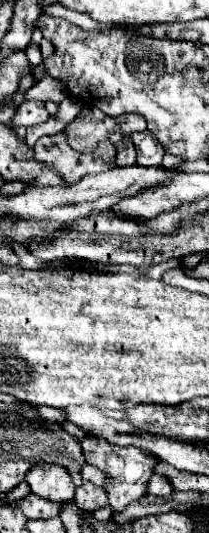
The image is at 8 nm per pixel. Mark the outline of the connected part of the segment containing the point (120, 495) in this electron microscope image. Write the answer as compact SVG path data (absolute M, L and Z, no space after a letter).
M87 436L81 440L81 452L83 452L87 464L93 464L99 470L107 472L105 490L109 492L109 504L115 512L125 510L127 504L131 504L133 500L139 500L141 496L147 494L147 484L157 466L155 456L149 456L147 452L143 452L137 446L117 446L117 444L109 444L107 440L95 438L95 436Z

